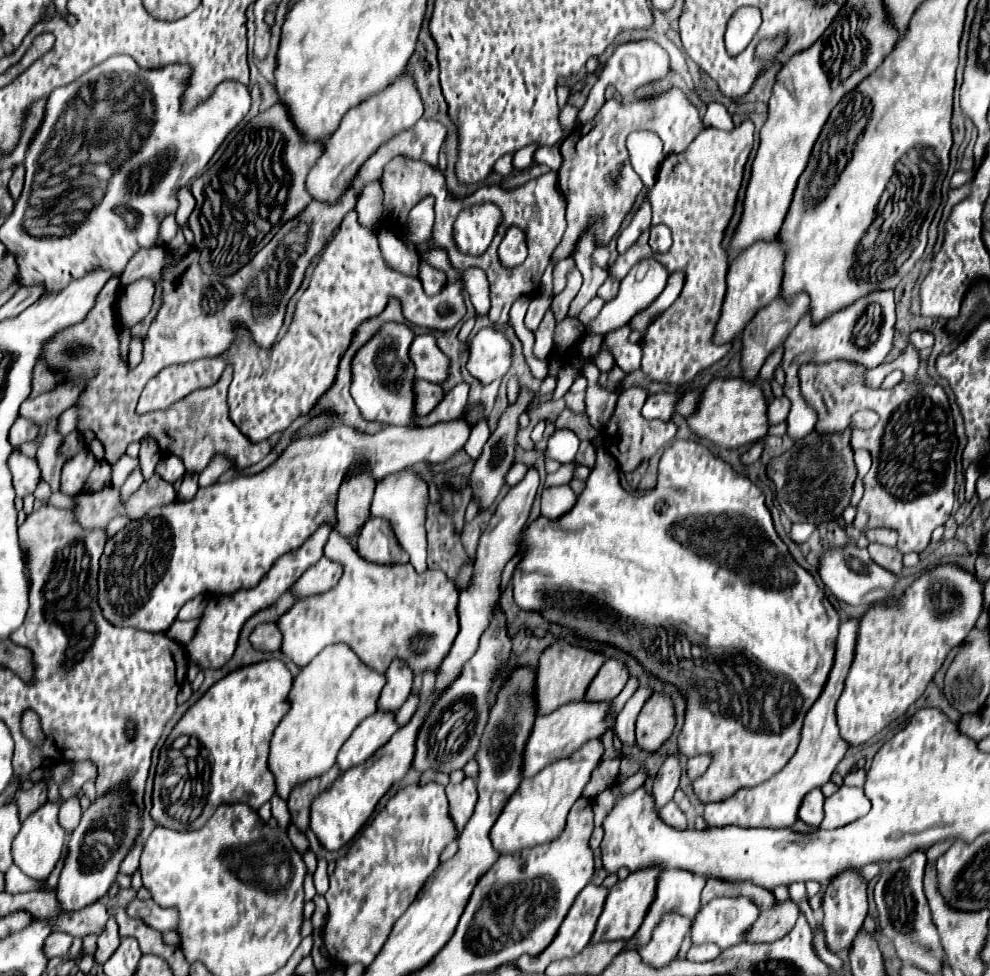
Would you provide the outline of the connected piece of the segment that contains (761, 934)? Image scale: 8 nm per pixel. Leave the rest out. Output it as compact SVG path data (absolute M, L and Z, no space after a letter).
M775 900L775 908L761 912L753 928L747 932L749 942L775 942L783 938L795 926L799 918L799 906L793 900Z

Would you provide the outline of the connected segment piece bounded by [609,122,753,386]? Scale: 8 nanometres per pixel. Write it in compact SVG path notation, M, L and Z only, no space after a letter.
M743 122L731 132L705 128L681 154L671 154L661 164L657 182L647 190L651 204L651 224L665 224L673 234L673 244L665 254L653 254L649 248L649 232L641 232L637 242L609 266L611 274L621 280L643 258L655 258L669 272L683 270L687 274L681 296L675 304L663 312L641 340L643 372L657 382L687 384L701 370L719 362L731 344L713 344L715 324L721 316L725 298L725 274L727 274L727 250L721 246L725 228L735 212L737 194L743 182L743 170L753 150L753 124Z

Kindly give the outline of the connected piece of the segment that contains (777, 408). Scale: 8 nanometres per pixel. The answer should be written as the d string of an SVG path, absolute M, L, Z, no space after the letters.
M785 396L775 398L775 400L769 404L769 422L771 422L771 424L779 424L779 422L787 420L789 408L791 408L791 402L789 402Z

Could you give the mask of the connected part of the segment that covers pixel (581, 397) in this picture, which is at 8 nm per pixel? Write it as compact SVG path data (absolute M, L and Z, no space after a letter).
M567 392L564 396L566 406L574 413L581 414L585 412L585 392L571 393Z

